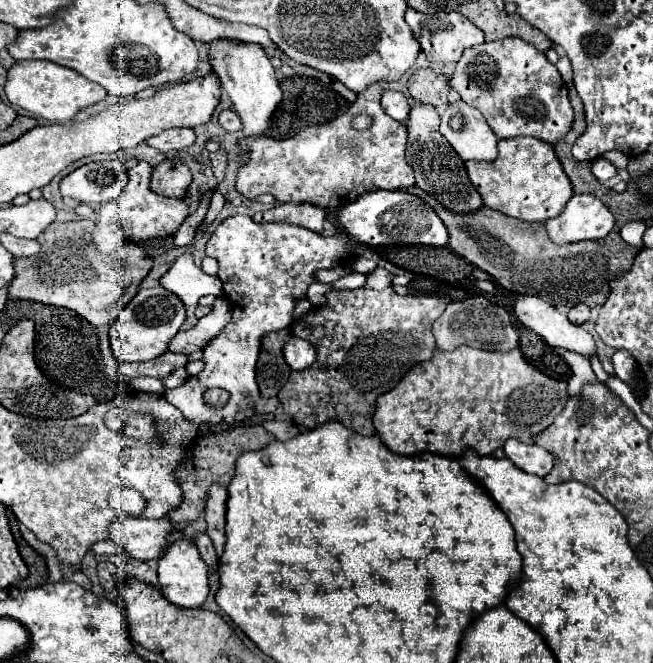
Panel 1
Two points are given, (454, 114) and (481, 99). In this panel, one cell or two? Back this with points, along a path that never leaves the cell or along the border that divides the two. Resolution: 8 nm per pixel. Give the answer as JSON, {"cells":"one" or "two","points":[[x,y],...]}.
{"cells":"two","points":[[461,100],[471,105],[471,107],[475,107],[475,109],[478,109],[483,114],[487,123],[492,127],[493,133],[500,140]]}

